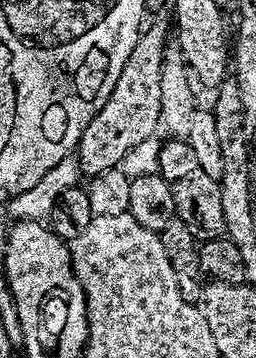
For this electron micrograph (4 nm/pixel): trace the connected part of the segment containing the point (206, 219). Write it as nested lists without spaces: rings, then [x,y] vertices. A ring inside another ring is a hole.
[[[169,139],[169,142],[166,140],[162,144],[157,172],[163,179],[167,179],[171,195],[175,195],[177,216],[183,219],[183,223],[187,223],[187,227],[191,227],[191,231],[197,234],[198,238],[219,237],[225,233],[220,180],[207,175],[207,171],[197,165],[190,154],[188,140]]]

